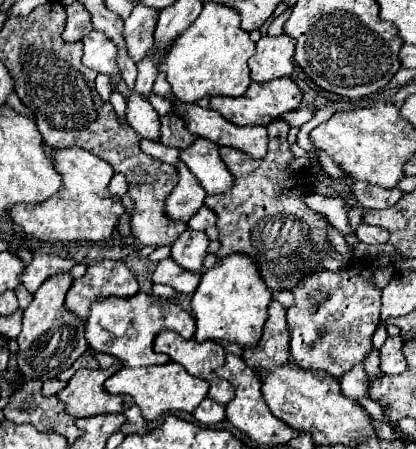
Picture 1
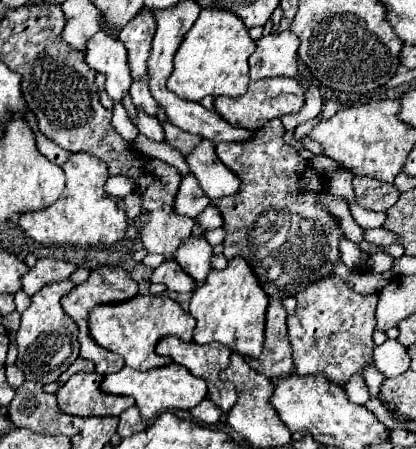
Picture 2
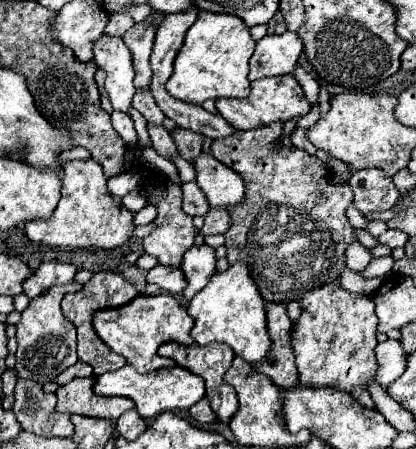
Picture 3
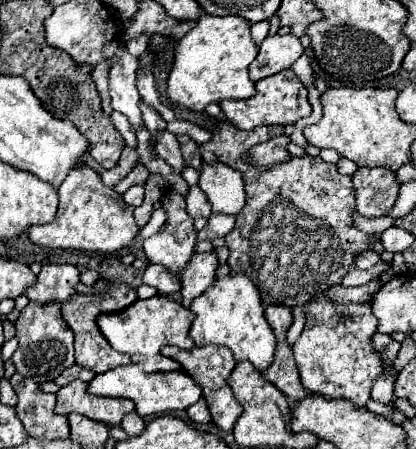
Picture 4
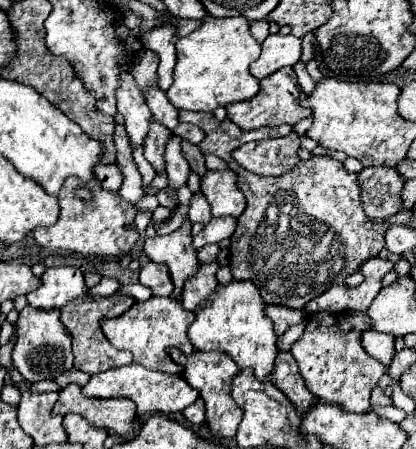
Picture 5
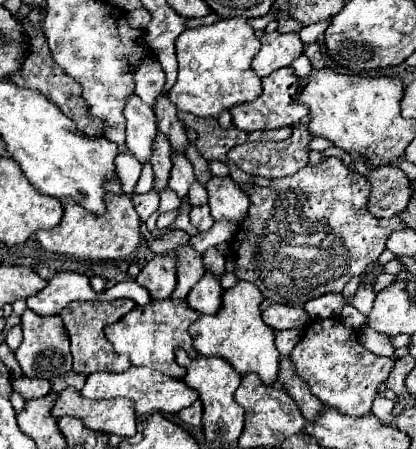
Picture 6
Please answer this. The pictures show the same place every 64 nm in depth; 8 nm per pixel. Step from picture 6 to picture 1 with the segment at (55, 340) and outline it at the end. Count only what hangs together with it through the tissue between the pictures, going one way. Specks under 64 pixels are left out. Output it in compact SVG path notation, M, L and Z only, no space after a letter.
M70 274L50 276L34 294L34 300L24 310L22 332L18 336L18 370L26 380L50 380L60 372L68 370L86 350L88 342L84 338L86 322L66 308L64 298L72 286Z

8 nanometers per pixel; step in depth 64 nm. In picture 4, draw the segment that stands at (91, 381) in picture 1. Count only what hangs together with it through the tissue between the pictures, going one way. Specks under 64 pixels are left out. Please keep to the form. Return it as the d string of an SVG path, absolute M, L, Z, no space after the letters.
M74 380L68 386L56 392L58 402L56 414L84 414L86 418L106 422L108 426L120 426L122 418L134 410L132 400L128 398L98 398L86 392L88 382Z

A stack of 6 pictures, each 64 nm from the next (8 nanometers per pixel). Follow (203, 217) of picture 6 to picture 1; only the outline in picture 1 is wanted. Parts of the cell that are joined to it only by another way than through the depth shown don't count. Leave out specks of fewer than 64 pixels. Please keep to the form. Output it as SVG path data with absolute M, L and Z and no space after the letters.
M176 162L174 166L178 170L178 184L168 194L166 214L174 222L188 222L192 218L192 214L200 206L204 206L206 192L204 192L204 188L200 188L196 176L192 176L192 172L188 172L188 168L182 162Z

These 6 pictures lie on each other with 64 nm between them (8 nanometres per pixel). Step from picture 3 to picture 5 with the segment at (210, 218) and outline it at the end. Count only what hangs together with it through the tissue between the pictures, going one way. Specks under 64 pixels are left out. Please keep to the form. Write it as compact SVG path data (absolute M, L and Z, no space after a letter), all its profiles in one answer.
M224 216L224 218L212 218L204 230L193 237L192 244L197 250L206 244L218 244L224 238L230 238L236 230L236 220L232 216Z

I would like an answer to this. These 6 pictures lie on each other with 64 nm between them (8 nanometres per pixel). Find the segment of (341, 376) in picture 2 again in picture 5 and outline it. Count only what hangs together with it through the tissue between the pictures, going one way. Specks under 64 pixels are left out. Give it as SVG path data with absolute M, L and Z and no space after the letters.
M345 311L338 314L316 312L308 316L306 330L300 340L292 346L292 356L298 362L300 376L306 382L306 388L324 402L338 404L346 412L368 412L370 410L370 390L378 384L384 374L384 364L368 356L362 348L360 337L363 331L371 328L366 312Z

